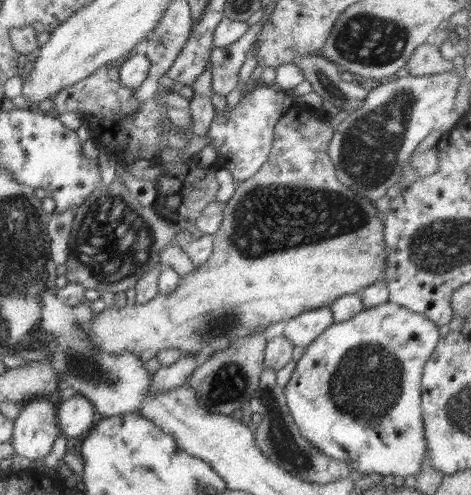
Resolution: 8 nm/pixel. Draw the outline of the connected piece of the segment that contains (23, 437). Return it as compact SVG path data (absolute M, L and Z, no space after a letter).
M36 398L23 404L14 420L12 446L15 455L24 456L34 464L52 452L61 434L57 425L56 408L48 398Z

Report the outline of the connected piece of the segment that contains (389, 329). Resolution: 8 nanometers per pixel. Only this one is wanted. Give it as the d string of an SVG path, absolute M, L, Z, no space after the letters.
M390 301L372 308L364 308L347 321L328 326L320 336L316 337L316 340L306 347L304 355L296 363L291 378L285 386L286 402L302 438L312 442L320 452L323 452L329 458L334 458L334 460L342 463L346 462L357 476L381 474L382 476L400 476L404 479L408 476L416 476L420 472L420 466L424 464L426 450L428 450L421 409L421 378L426 361L430 359L438 339L441 337L438 329L439 326L436 326L427 316L412 312Z

